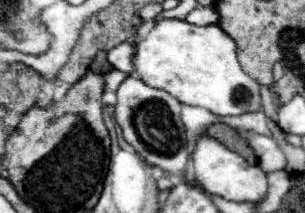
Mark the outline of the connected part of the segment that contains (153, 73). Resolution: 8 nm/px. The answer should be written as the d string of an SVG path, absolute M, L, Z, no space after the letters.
M160 20L148 32L148 38L136 40L134 68L142 80L166 90L182 104L202 106L218 116L238 116L260 112L260 84L250 78L236 60L236 44L218 26L194 26L186 20Z

